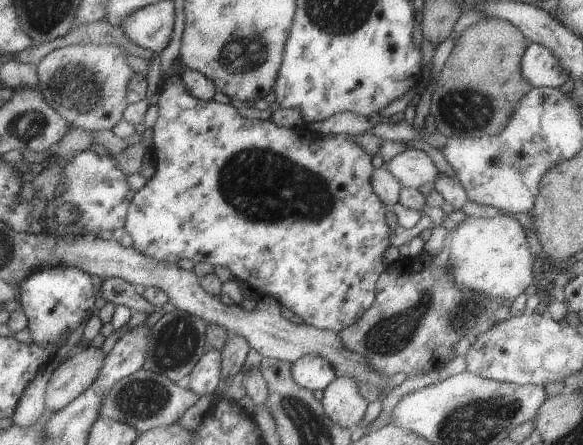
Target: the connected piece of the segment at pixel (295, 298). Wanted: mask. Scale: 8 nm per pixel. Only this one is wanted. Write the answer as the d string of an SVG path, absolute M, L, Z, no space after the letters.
M177 58L166 68L166 72L156 88L154 105L157 108L157 119L153 124L150 154L154 159L153 176L140 190L137 190L128 205L123 228L132 239L131 247L145 257L167 263L177 263L180 259L188 259L194 264L208 262L228 268L232 278L243 283L257 296L272 296L280 305L286 306L293 314L299 316L304 323L320 330L331 330L339 333L343 328L354 324L354 321L366 312L375 299L375 282L384 270L382 254L390 245L388 243L389 228L384 219L387 206L377 197L370 184L370 175L375 169L371 157L351 136L344 133L337 135L318 135L307 130L305 126L297 128L279 127L270 120L246 119L238 113L238 109L230 105L198 100L192 96L181 79L182 66Z

